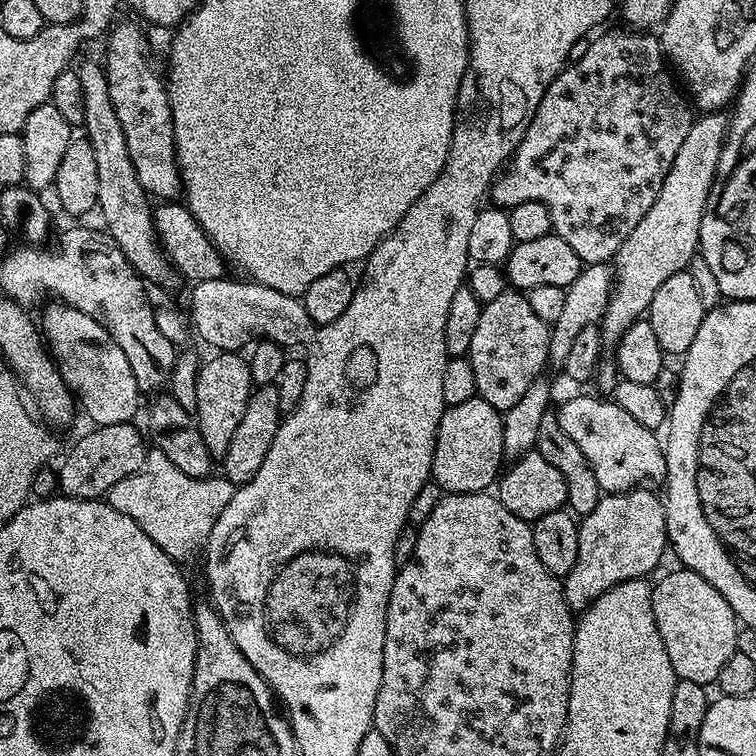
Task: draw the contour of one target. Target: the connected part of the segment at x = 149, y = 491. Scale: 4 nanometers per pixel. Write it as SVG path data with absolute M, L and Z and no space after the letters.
M152 446L145 451L144 464L137 472L110 486L106 502L114 506L114 510L126 514L126 518L134 518L134 522L138 522L145 534L162 546L172 560L185 562L207 545L210 530L214 522L218 522L218 514L226 510L226 502L230 502L233 491L233 483L223 474L195 480L182 474L162 450Z

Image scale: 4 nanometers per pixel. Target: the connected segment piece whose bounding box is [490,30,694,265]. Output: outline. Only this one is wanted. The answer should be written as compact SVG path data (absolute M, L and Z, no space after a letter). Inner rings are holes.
M644 30L624 31L628 32L601 31L599 33L601 36L584 53L581 51L571 63L565 66L556 75L554 82L550 82L522 142L513 152L511 160L508 161L503 171L493 179L490 189L490 200L493 200L498 207L504 208L503 210L511 210L522 202L542 202L548 207L548 212L551 214L553 233L560 236L564 242L568 242L585 265L611 261L615 257L616 251L622 246L622 242L630 234L630 230L634 230L634 226L638 226L638 222L642 222L646 210L650 210L650 206L654 206L654 198L658 198L658 190L662 190L662 182L666 182L666 174L672 169L674 154L678 154L678 149L682 147L682 142L686 139L686 134L694 119L693 109L690 107L685 93L681 89L681 93L676 89L677 81L666 63L664 52L660 49L659 39Z

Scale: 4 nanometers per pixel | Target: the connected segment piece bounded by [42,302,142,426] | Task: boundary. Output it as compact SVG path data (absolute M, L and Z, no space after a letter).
M52 302L52 305L44 312L44 324L42 320L42 336L46 341L46 347L56 362L56 369L62 374L66 386L70 391L82 412L85 412L93 421L93 425L102 424L126 424L133 419L136 407L140 404L142 393L136 384L134 370L130 370L130 362L126 362L126 354L122 354L118 342L110 338L107 330L90 314L82 314L82 310L74 310L74 306Z

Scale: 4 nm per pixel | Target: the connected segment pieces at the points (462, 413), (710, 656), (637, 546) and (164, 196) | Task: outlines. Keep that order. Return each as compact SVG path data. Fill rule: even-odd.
M481 396L470 398L470 402L458 402L445 407L434 446L431 479L445 493L453 492L486 492L497 483L505 463L504 447L502 446L503 415L490 402Z
M683 566L677 569L677 572L668 572L660 581L652 584L654 622L658 626L658 634L662 634L662 646L666 646L666 654L670 654L670 666L674 666L677 677L686 682L708 686L716 681L718 670L722 670L722 666L726 666L726 661L738 650L738 621L726 598L722 598L722 594L718 594L718 590L714 590L714 586L706 582L706 578Z
M641 486L628 492L603 495L594 510L579 521L577 561L570 574L563 577L563 594L567 606L573 612L584 611L608 589L624 581L647 577L660 562L664 550L667 551L665 530L665 510L663 499Z
M117 23L107 37L108 62L106 71L109 98L115 114L121 122L126 146L138 174L138 182L149 197L160 202L172 202L180 192L180 164L176 155L176 135L172 121L172 107L168 101L168 90L163 75L156 73L152 65L152 52L141 25Z

